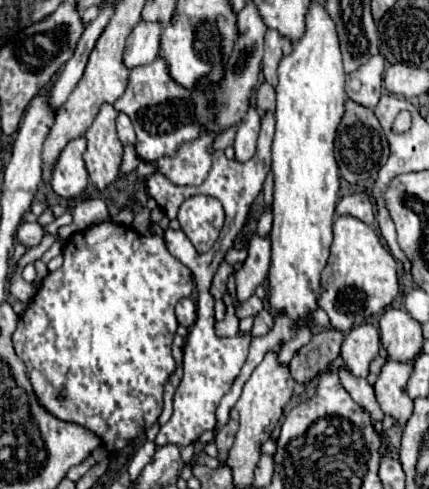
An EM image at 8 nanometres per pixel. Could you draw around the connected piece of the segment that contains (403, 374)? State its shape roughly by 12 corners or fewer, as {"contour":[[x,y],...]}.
{"contour":[[386,360],[376,400],[384,414],[406,426],[412,398],[406,394],[412,364]]}

